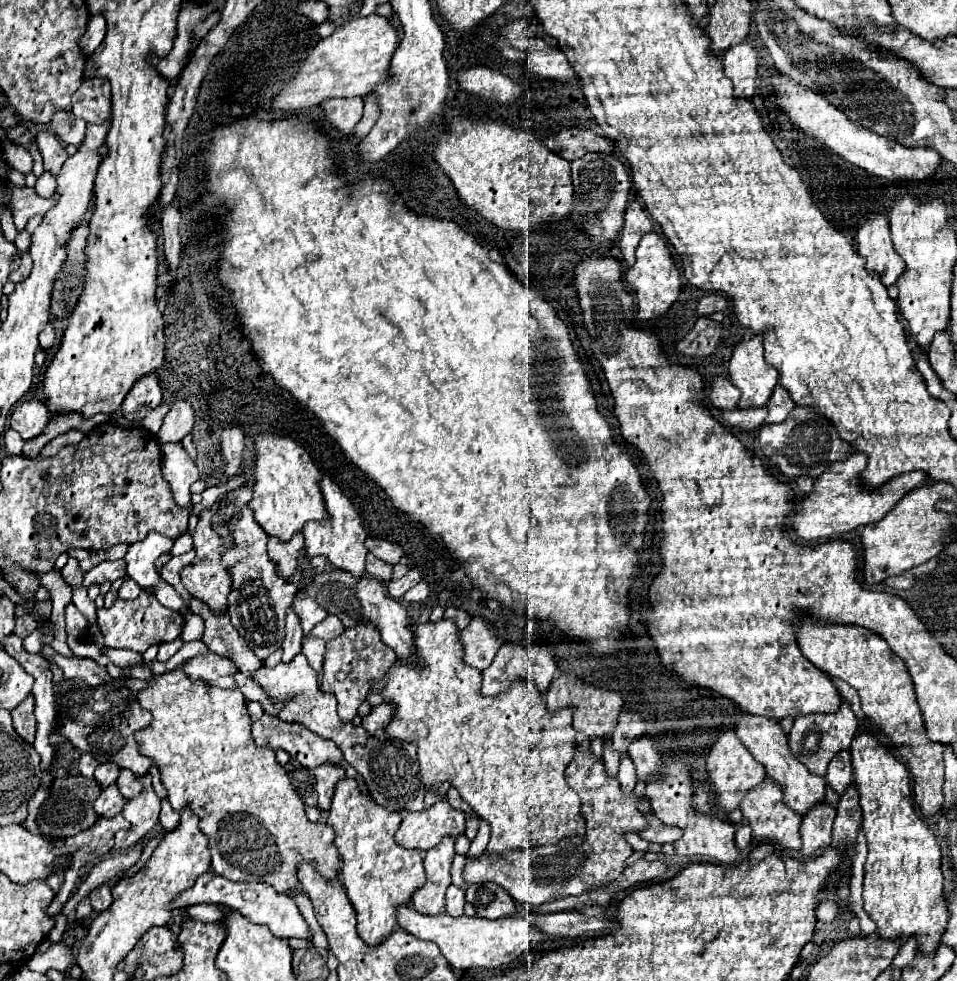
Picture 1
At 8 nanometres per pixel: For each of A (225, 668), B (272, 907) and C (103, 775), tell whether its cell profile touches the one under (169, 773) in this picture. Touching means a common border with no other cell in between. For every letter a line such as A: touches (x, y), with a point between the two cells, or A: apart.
A: touches (205, 681)
B: touches (253, 881)
C: apart

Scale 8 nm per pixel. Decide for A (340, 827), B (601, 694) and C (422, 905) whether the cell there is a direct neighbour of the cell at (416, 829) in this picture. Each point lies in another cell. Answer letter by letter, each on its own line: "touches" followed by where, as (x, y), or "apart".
A: touches (401, 845)
B: apart
C: touches (439, 842)

